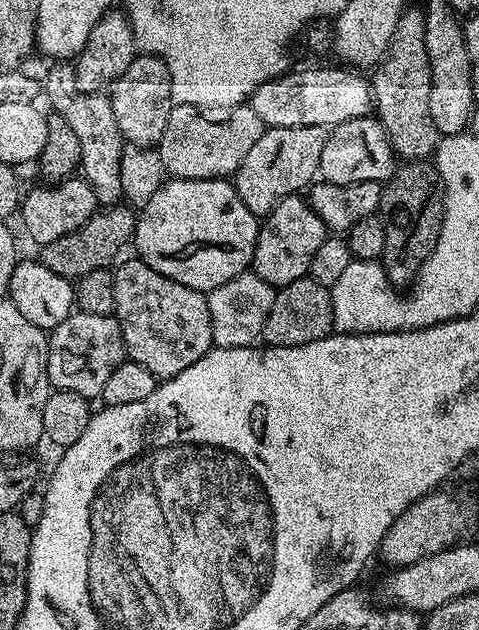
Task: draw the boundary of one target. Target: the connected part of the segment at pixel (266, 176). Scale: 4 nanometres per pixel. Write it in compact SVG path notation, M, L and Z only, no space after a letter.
M300 126L299 128L266 128L263 136L255 140L255 145L243 164L239 164L236 174L232 175L233 187L239 192L239 200L251 208L251 212L264 216L292 194L301 194L318 177L319 156L323 156L323 144L327 144L329 130L323 126Z

